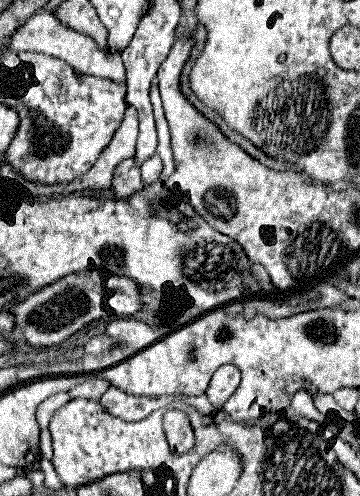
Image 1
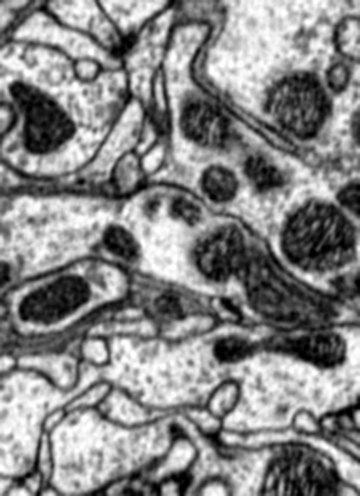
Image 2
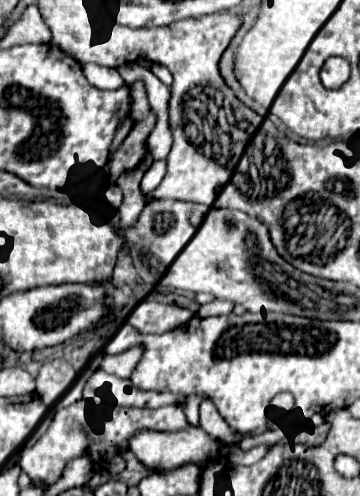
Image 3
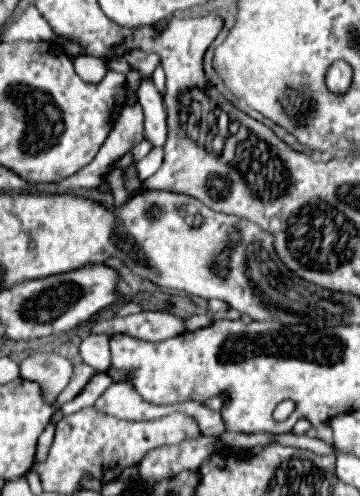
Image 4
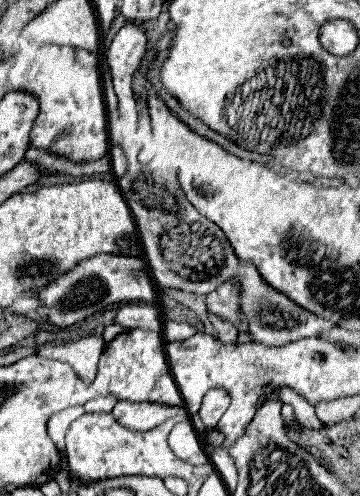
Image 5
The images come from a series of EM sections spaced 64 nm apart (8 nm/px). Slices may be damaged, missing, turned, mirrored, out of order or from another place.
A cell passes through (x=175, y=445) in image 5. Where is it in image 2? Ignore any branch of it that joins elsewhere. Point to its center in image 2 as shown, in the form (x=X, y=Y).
(x=183, y=453)

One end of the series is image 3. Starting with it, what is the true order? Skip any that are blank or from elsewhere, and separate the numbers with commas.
3, 4, 2, 1, 5

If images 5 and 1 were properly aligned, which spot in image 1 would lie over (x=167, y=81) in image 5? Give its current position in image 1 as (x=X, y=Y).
(x=185, y=88)

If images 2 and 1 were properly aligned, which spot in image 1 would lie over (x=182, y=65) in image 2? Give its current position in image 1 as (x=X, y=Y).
(x=180, y=73)

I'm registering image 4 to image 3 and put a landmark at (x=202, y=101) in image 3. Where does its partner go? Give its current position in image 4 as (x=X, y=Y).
(x=195, y=96)

